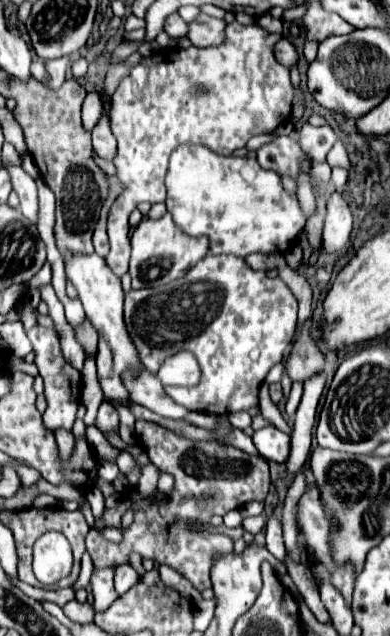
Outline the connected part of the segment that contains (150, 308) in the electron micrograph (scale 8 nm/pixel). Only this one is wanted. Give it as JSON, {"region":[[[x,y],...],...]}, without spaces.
{"region":[[[209,253],[193,269],[189,269],[189,273],[185,277],[181,277],[181,279],[177,279],[173,283],[167,283],[167,285],[161,285],[161,287],[153,287],[153,289],[139,289],[139,291],[131,289],[129,293],[125,293],[125,325],[127,325],[127,331],[129,331],[131,339],[133,339],[133,343],[137,345],[137,351],[139,351],[141,361],[147,367],[147,371],[149,373],[157,373],[161,363],[169,355],[173,355],[175,351],[181,351],[181,349],[191,351],[197,357],[201,373],[203,373],[199,385],[197,387],[167,387],[165,393],[169,393],[175,403],[179,403],[179,405],[183,405],[183,407],[187,407],[191,411],[203,411],[203,413],[209,413],[209,415],[229,415],[229,413],[235,413],[235,411],[249,411],[251,407],[255,407],[259,403],[259,385],[265,379],[265,375],[269,373],[269,369],[283,359],[283,353],[285,353],[287,345],[293,339],[295,323],[297,323],[297,299],[293,297],[291,289],[279,277],[271,279],[271,277],[267,277],[265,271],[253,271],[245,263],[245,259],[235,257],[235,255],[211,255]]]}

